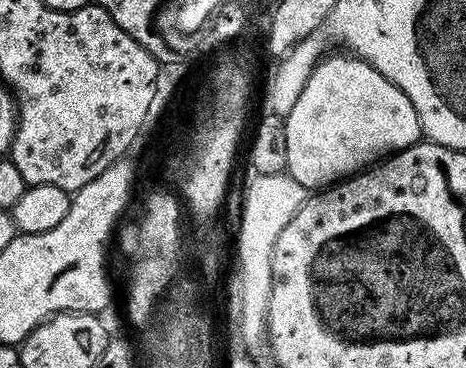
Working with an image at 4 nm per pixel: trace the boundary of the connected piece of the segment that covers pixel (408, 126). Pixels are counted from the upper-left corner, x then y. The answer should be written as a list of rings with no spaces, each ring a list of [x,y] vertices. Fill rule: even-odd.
[[[351,54],[332,55],[321,58],[306,81],[294,109],[284,119],[286,129],[287,174],[307,189],[323,189],[339,183],[341,179],[355,175],[383,160],[385,157],[413,147],[421,142],[422,132],[418,113],[410,105],[410,97],[402,93],[382,73],[372,68],[370,63]]]

